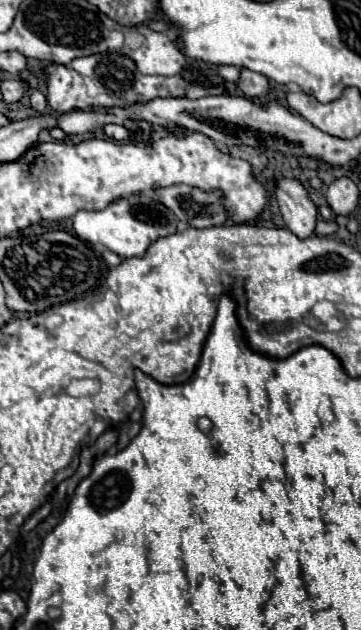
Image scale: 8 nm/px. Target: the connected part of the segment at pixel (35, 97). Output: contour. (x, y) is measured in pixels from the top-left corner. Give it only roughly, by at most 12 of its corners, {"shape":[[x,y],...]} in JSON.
{"shape":[[34,74],[30,83],[30,105],[36,113],[46,113],[48,101],[38,91],[40,78]]}

